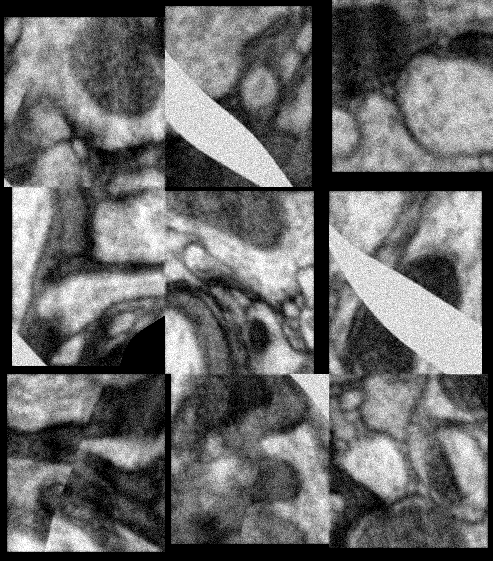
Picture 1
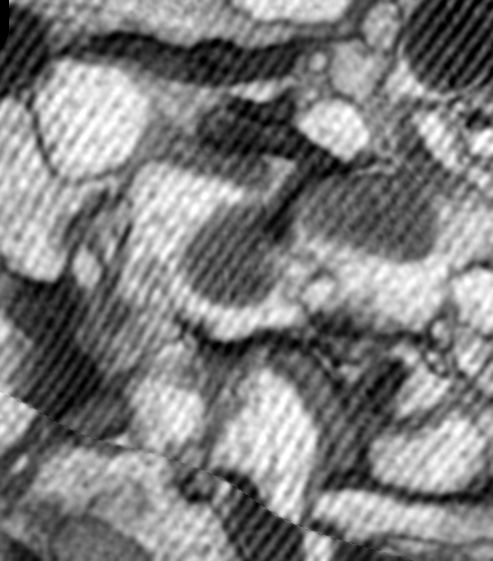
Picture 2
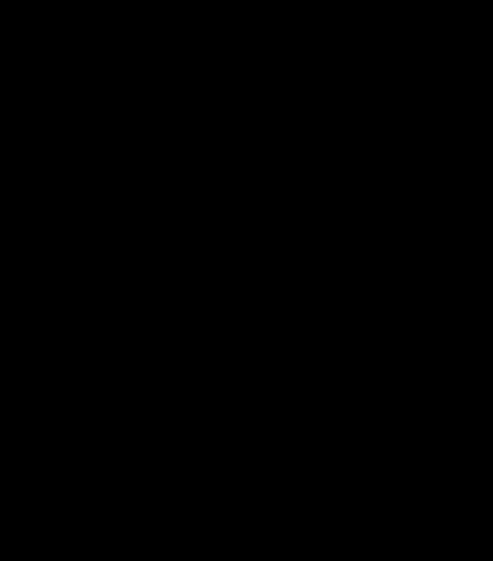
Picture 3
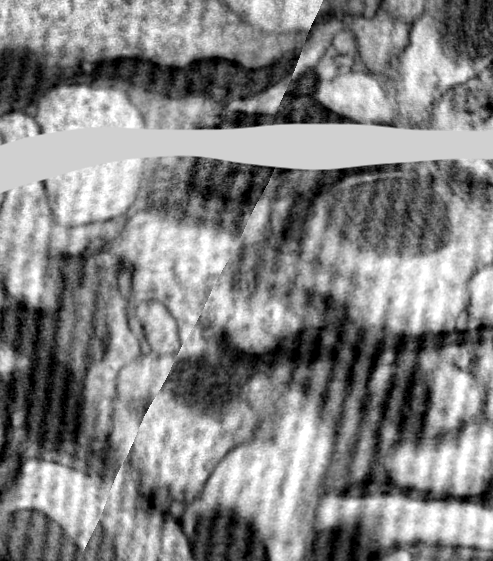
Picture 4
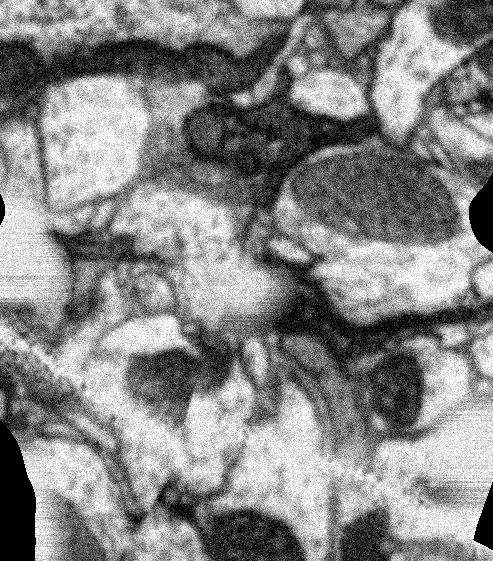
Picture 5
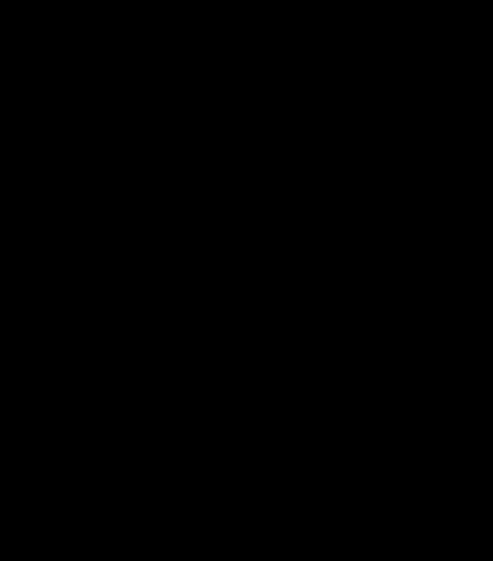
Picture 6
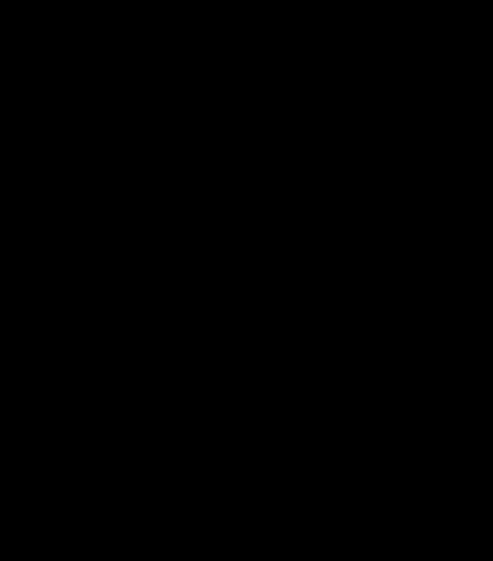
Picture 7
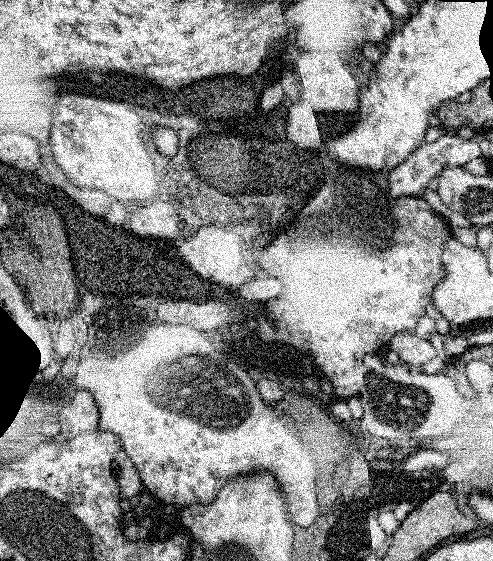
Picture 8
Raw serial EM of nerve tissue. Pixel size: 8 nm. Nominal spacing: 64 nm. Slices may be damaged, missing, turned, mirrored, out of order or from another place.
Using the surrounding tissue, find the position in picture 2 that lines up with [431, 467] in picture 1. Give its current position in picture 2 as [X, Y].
[401, 136]

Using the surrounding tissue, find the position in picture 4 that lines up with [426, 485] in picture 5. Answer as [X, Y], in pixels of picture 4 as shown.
[453, 488]

